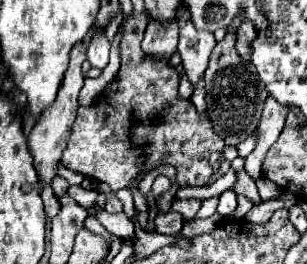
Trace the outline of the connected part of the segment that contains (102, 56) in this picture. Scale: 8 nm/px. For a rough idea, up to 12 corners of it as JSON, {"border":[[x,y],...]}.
{"border":[[95,28],[87,48],[87,60],[93,68],[109,64],[111,42],[105,28]]}

